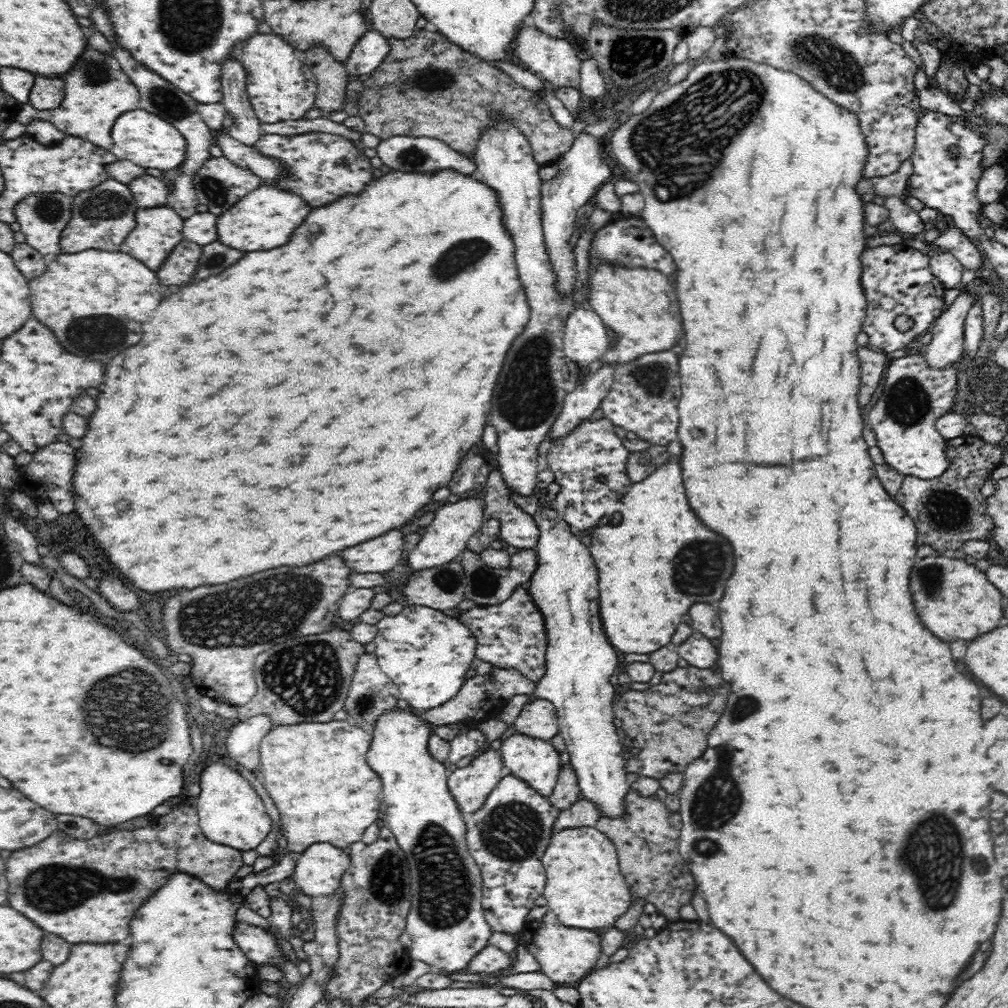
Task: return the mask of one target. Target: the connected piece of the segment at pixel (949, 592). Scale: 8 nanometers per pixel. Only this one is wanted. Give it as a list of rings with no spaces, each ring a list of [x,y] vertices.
[[[942,554],[918,558],[912,568],[910,590],[914,594],[916,612],[924,626],[946,642],[974,640],[976,636],[998,628],[1000,618],[1004,616],[1002,594],[994,584],[988,582],[976,565],[966,564],[964,559],[947,558]]]

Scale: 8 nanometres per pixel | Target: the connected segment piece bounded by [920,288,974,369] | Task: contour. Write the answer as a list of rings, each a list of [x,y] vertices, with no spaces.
[[[971,288],[962,293],[935,320],[930,328],[931,341],[920,352],[926,359],[926,365],[934,369],[952,367],[964,354],[964,319],[974,304]]]

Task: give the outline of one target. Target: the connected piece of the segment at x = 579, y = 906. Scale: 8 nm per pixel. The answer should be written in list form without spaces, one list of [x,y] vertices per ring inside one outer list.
[[[596,827],[567,828],[554,834],[542,864],[548,876],[544,898],[564,926],[600,930],[612,926],[632,904],[633,892],[620,874],[614,843]]]

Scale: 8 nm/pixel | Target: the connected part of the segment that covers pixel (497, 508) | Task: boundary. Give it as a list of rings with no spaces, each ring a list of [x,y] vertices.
[[[494,468],[485,484],[485,517],[492,517],[500,524],[499,540],[516,549],[535,549],[541,536],[536,520],[518,507],[511,499],[510,490],[498,468]]]

